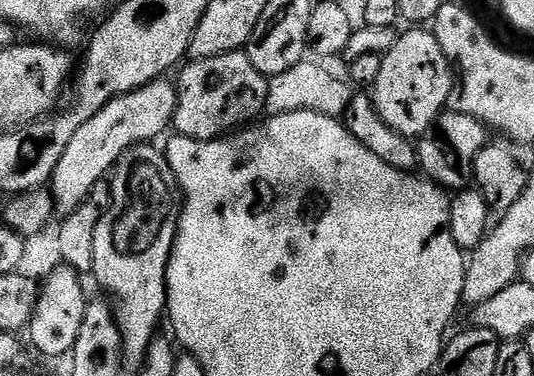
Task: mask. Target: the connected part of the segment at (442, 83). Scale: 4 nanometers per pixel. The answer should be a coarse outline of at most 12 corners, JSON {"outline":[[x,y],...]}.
{"outline":[[424,27],[383,54],[370,96],[403,137],[445,112],[454,74]]}

